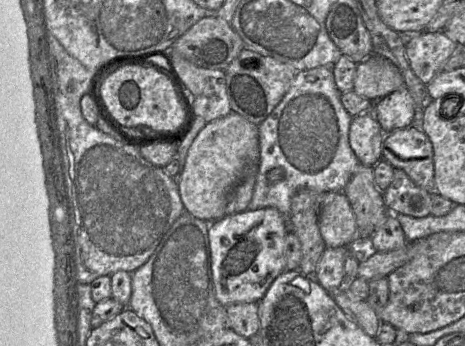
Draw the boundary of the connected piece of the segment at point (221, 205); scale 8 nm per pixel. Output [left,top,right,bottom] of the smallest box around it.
[177,111,259,222]

